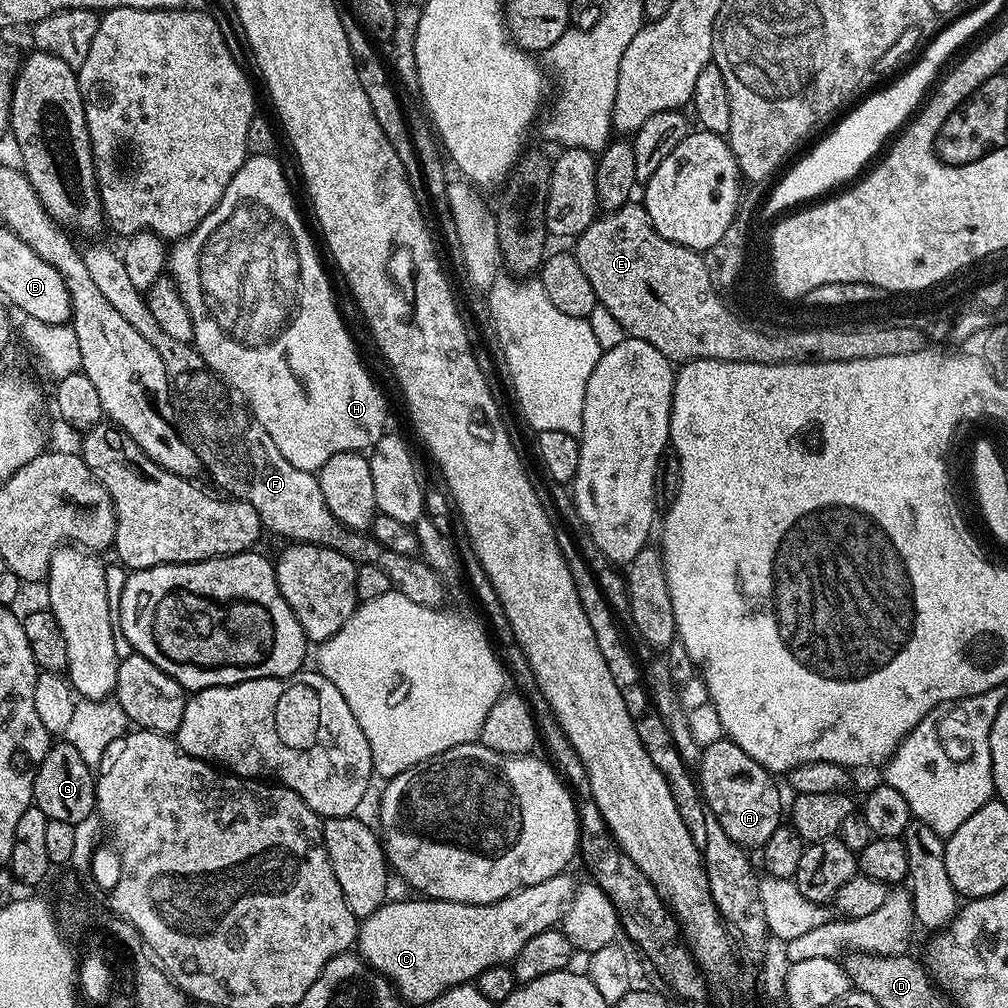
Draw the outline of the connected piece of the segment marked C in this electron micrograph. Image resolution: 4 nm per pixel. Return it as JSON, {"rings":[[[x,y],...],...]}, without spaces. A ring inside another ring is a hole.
{"rings":[[[561,874],[554,878],[546,878],[546,882],[541,884],[526,886],[498,902],[490,902],[489,904],[463,904],[462,902],[430,900],[427,898],[412,898],[416,900],[395,900],[395,898],[392,898],[381,908],[374,910],[374,914],[363,917],[362,923],[358,928],[358,955],[368,967],[373,968],[376,972],[381,972],[396,988],[396,991],[400,993],[400,997],[408,1001],[409,1005],[416,1006],[416,1004],[420,1004],[420,1006],[427,1006],[431,1000],[438,998],[446,990],[450,990],[459,984],[473,983],[476,976],[482,974],[482,970],[486,970],[490,966],[508,964],[516,957],[518,950],[522,950],[522,946],[526,946],[526,942],[530,942],[530,938],[534,938],[534,934],[542,934],[542,930],[557,927],[563,921],[564,911],[568,909],[568,904],[572,901],[572,895],[576,893],[577,887],[577,881],[572,881],[568,874]]]}

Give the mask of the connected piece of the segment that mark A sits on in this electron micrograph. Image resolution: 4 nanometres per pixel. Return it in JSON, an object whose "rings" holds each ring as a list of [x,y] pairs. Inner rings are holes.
{"rings":[[[727,738],[703,745],[698,761],[699,768],[699,791],[707,811],[718,820],[722,829],[734,843],[745,850],[763,849],[766,838],[770,838],[770,834],[774,834],[774,830],[781,827],[782,824],[782,820],[780,820],[780,788],[772,781],[775,780],[773,773],[765,772],[758,762],[754,762],[754,758],[750,758],[750,754],[746,754],[746,750],[742,750],[742,746],[738,746]]]}

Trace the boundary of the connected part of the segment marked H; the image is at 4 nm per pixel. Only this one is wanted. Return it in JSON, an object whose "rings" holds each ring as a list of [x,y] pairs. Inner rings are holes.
{"rings":[[[249,155],[238,170],[238,174],[230,178],[230,186],[226,186],[226,194],[222,194],[218,206],[214,206],[214,210],[210,210],[210,214],[206,214],[206,218],[198,222],[198,226],[190,235],[183,236],[171,245],[166,256],[166,268],[176,283],[178,294],[182,294],[182,302],[186,302],[186,310],[190,310],[190,318],[194,322],[191,343],[203,360],[203,367],[223,378],[234,390],[238,390],[238,394],[242,394],[252,418],[262,424],[263,429],[270,434],[271,440],[291,465],[296,466],[298,470],[316,474],[319,473],[320,467],[330,462],[330,458],[334,458],[334,454],[369,449],[385,435],[384,396],[376,389],[371,374],[364,369],[364,364],[356,353],[356,344],[352,341],[339,310],[336,309],[336,300],[332,297],[332,284],[324,273],[324,264],[316,253],[316,244],[312,241],[299,210],[296,209],[296,200],[288,189],[288,180],[276,159],[275,155]]]}

